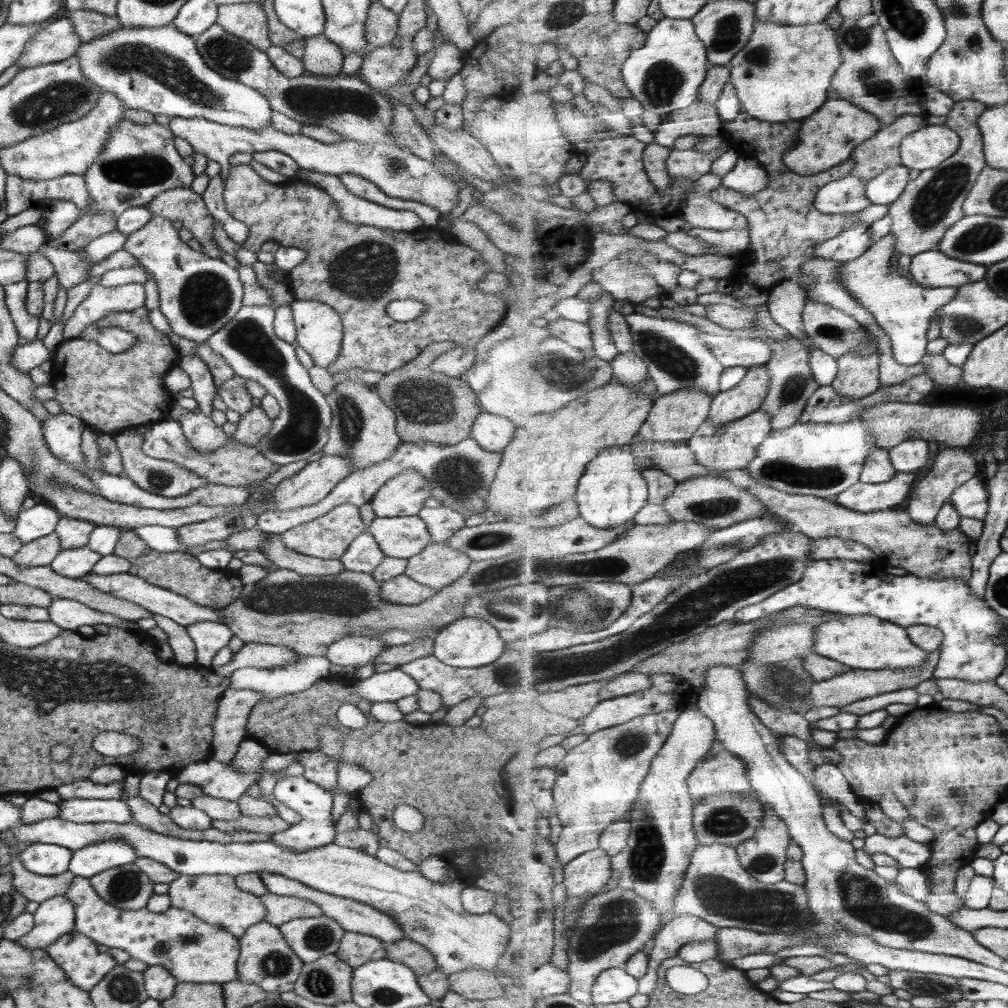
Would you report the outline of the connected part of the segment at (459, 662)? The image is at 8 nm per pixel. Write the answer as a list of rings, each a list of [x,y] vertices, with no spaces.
[[[460,617],[437,631],[433,638],[433,654],[444,664],[458,668],[476,668],[492,664],[506,650],[499,632],[489,622],[479,618]]]

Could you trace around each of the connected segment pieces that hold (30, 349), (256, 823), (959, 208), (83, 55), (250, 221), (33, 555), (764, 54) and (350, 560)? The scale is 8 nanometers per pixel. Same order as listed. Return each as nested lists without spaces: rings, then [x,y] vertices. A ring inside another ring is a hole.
[[[39,318],[39,328],[36,339],[31,342],[31,344],[26,344],[24,346],[14,347],[14,353],[10,357],[10,364],[24,372],[24,374],[29,374],[32,368],[40,367],[44,362],[51,360],[53,354],[46,350],[42,340],[46,338],[48,332],[52,326],[50,322],[44,320],[44,318]]]
[[[240,814],[238,819],[232,821],[212,819],[211,826],[214,829],[225,831],[226,833],[248,831],[274,835],[275,833],[285,832],[291,825],[278,816],[250,817]]]
[[[976,99],[956,103],[953,111],[947,115],[946,124],[963,138],[960,150],[939,167],[921,171],[917,179],[908,183],[904,194],[891,205],[889,215],[894,219],[891,232],[897,236],[895,251],[899,257],[909,254],[913,258],[936,249],[937,244],[947,236],[948,230],[968,215],[964,210],[968,195],[988,166],[983,128],[980,127],[980,118],[986,107],[985,102]]]
[[[172,23],[158,28],[121,26],[108,34],[97,36],[90,42],[82,42],[74,56],[78,57],[83,75],[102,93],[115,94],[126,109],[146,110],[152,115],[162,114],[171,118],[204,118],[225,126],[244,127],[250,130],[271,126],[273,110],[266,97],[252,87],[224,78],[212,70],[198,52],[195,38],[176,30]]]
[[[249,164],[229,165],[223,199],[225,209],[232,218],[246,224],[249,230],[248,238],[242,244],[244,248],[257,253],[268,240],[308,252],[308,257],[286,273],[286,281],[296,299],[323,302],[340,315],[343,324],[341,355],[326,368],[332,376],[356,367],[364,371],[387,374],[406,366],[433,342],[452,341],[456,344],[454,368],[458,366],[452,376],[458,378],[474,364],[476,344],[482,341],[482,336],[522,311],[517,298],[487,293],[478,288],[478,282],[492,270],[491,266],[478,251],[461,244],[448,233],[447,238],[420,240],[411,232],[346,222],[333,198],[325,190],[306,181],[302,181],[300,188],[288,182],[272,184],[264,180]],[[373,242],[378,242],[378,246],[392,248],[370,248]],[[404,298],[412,298],[425,304],[425,313],[408,322],[398,322],[390,318],[385,309],[388,302]]]
[[[56,533],[23,544],[12,560],[25,567],[49,566],[61,551],[60,539]]]
[[[760,22],[757,25],[758,30],[756,34],[753,34],[754,38],[749,42],[749,45],[734,57],[734,60],[730,63],[733,75],[731,82],[737,86],[737,91],[741,101],[743,102],[744,111],[753,114],[756,118],[763,119],[769,122],[791,122],[801,121],[807,117],[811,117],[816,114],[818,110],[822,109],[822,106],[828,102],[828,94],[830,94],[830,86],[832,86],[832,78],[839,73],[840,68],[845,62],[843,57],[843,50],[839,43],[839,34],[836,34],[836,30],[830,26],[827,22],[821,22],[811,25],[785,25],[776,24],[776,22]]]
[[[366,530],[359,534],[339,558],[346,571],[370,573],[382,562],[385,554]]]

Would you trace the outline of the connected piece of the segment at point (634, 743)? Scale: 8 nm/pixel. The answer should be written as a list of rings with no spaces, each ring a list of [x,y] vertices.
[[[679,704],[674,710],[640,716],[626,724],[591,734],[581,745],[569,750],[568,756],[557,766],[558,778],[553,796],[558,810],[556,816],[562,818],[564,832],[551,858],[556,858],[563,868],[576,858],[600,849],[604,832],[612,826],[612,823],[626,819],[626,814],[639,799],[641,788],[651,773],[655,758],[667,744],[675,729],[676,721],[686,708]]]

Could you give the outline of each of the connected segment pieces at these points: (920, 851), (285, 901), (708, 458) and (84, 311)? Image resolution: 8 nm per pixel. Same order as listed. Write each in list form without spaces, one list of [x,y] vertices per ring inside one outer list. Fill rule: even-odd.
[[[881,833],[869,836],[864,843],[864,852],[870,855],[876,852],[893,856],[897,858],[900,865],[906,868],[921,869],[927,865],[933,855],[932,848],[929,844],[922,844],[911,840],[908,836],[900,836],[900,838],[892,838]]]
[[[266,893],[260,897],[266,907],[264,921],[279,927],[295,918],[317,917],[323,914],[315,902],[295,896]]]
[[[760,409],[724,426],[715,425],[712,419],[708,419],[688,443],[694,449],[700,464],[708,466],[714,472],[732,472],[748,469],[758,457],[760,447],[771,437],[773,431],[773,416]]]
[[[102,276],[89,277],[88,281],[93,284],[90,294],[77,306],[77,309],[72,313],[72,318],[64,323],[62,328],[62,336],[65,340],[77,342],[80,335],[84,333],[84,329],[95,323],[97,318],[106,317],[111,311],[122,312],[123,310],[134,310],[144,307],[144,287],[142,284],[123,284],[122,286],[102,286],[99,284]]]

